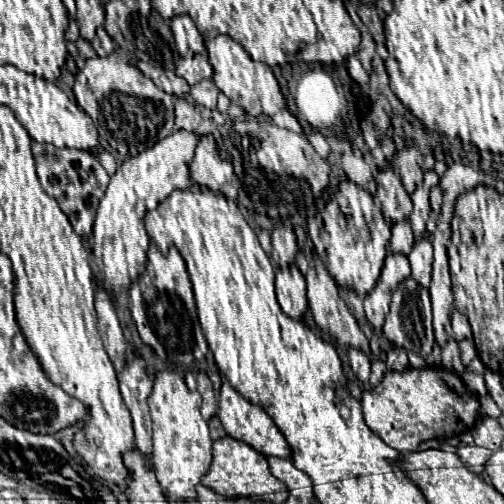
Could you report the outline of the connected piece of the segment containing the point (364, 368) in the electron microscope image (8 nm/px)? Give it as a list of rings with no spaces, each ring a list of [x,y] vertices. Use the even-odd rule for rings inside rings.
[[[350,350],[348,352],[348,358],[350,358],[350,366],[354,370],[354,374],[358,376],[360,382],[368,382],[368,376],[370,376],[370,358],[360,352],[360,350]]]

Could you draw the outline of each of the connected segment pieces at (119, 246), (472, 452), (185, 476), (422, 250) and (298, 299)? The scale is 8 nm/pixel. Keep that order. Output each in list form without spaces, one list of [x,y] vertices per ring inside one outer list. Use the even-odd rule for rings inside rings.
[[[174,132],[164,140],[156,142],[152,148],[140,152],[134,158],[124,160],[116,174],[110,178],[108,190],[100,200],[98,214],[94,220],[94,256],[98,262],[98,278],[110,294],[118,294],[122,288],[130,288],[134,278],[146,266],[148,234],[144,230],[144,214],[157,208],[170,192],[190,188],[194,182],[190,178],[190,162],[200,136],[194,132]]]
[[[468,444],[468,446],[460,446],[458,448],[458,456],[464,462],[464,466],[476,474],[482,474],[486,460],[492,456],[492,450],[488,448],[480,448],[476,444]]]
[[[162,370],[156,374],[152,394],[148,396],[148,408],[154,426],[152,464],[160,486],[178,500],[196,498],[196,484],[212,464],[212,440],[208,422],[200,416],[200,402],[200,394],[188,390],[184,376],[178,372]]]
[[[424,236],[420,242],[414,244],[408,260],[410,260],[410,266],[412,266],[412,278],[414,278],[422,288],[430,288],[432,244],[428,242],[428,236]]]
[[[295,263],[286,270],[276,270],[276,298],[282,312],[298,320],[308,308],[305,277]]]

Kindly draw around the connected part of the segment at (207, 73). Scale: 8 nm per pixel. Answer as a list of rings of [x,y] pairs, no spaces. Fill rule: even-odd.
[[[205,55],[181,57],[176,62],[176,74],[182,76],[190,86],[204,79],[212,79],[213,69]]]

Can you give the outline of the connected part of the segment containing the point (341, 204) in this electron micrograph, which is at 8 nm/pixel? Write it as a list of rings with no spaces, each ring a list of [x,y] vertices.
[[[348,180],[340,184],[334,198],[320,212],[320,220],[324,224],[324,232],[328,234],[324,264],[330,276],[342,288],[350,288],[358,292],[358,296],[366,296],[378,282],[384,258],[388,256],[390,226],[386,224],[380,208],[366,190]]]

